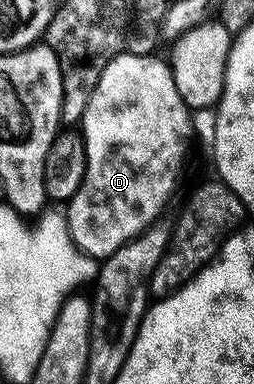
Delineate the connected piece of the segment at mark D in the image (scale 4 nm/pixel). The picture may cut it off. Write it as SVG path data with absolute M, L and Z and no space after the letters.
M121 53L107 63L80 122L86 144L84 179L64 209L66 226L82 252L95 259L105 259L157 222L154 220L161 215L178 185L190 149L190 136L194 133L190 117L191 110L180 99L170 66L163 58L161 61L158 55Z

